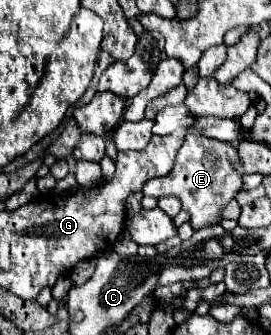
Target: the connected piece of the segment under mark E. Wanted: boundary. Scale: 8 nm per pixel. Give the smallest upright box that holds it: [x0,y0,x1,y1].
[143,130,241,230]

